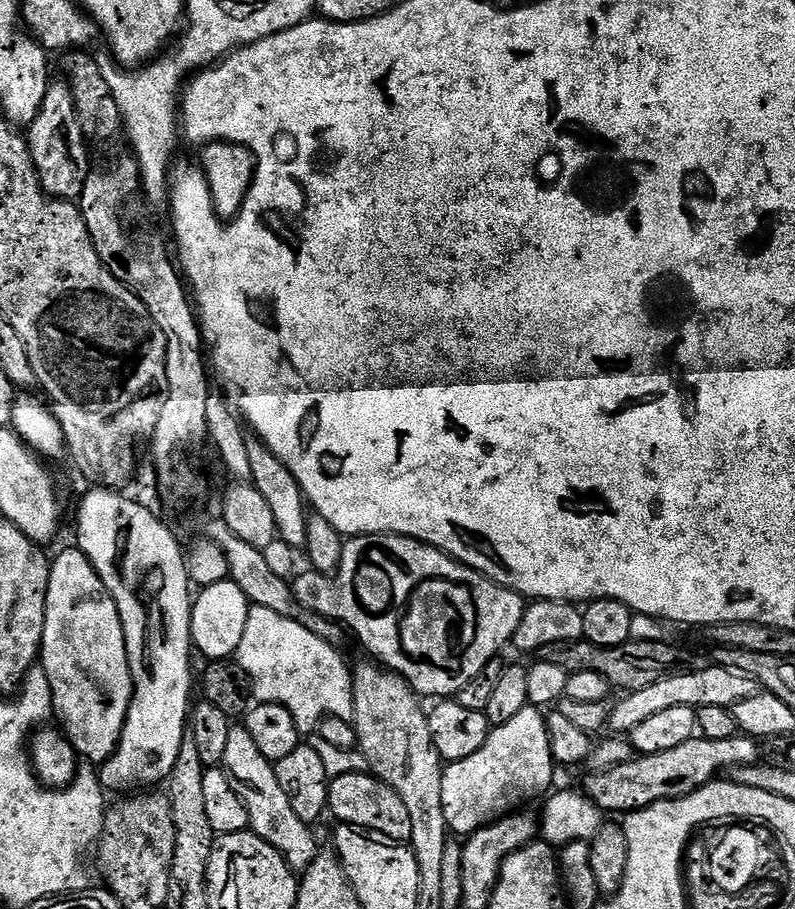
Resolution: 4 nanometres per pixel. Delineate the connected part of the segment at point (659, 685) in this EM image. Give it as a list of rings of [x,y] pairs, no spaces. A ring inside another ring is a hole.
[[[712,662],[697,672],[667,676],[662,678],[662,682],[653,682],[651,686],[642,686],[642,690],[621,695],[621,700],[616,705],[614,703],[611,705],[607,727],[609,729],[613,728],[616,731],[613,733],[616,734],[630,734],[634,730],[634,726],[639,726],[641,722],[647,722],[653,714],[662,714],[662,710],[674,710],[675,708],[697,709],[702,706],[722,706],[731,709],[738,702],[756,695],[759,691],[761,691],[760,682],[755,680],[752,675],[742,674],[742,670],[723,668]]]

